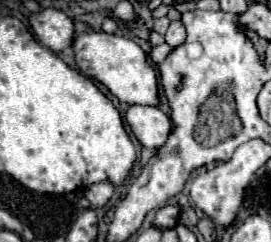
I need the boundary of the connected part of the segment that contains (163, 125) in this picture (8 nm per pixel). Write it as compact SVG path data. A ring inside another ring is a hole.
M132 105L126 113L126 121L136 139L148 149L158 149L164 145L172 129L170 117L154 105Z

